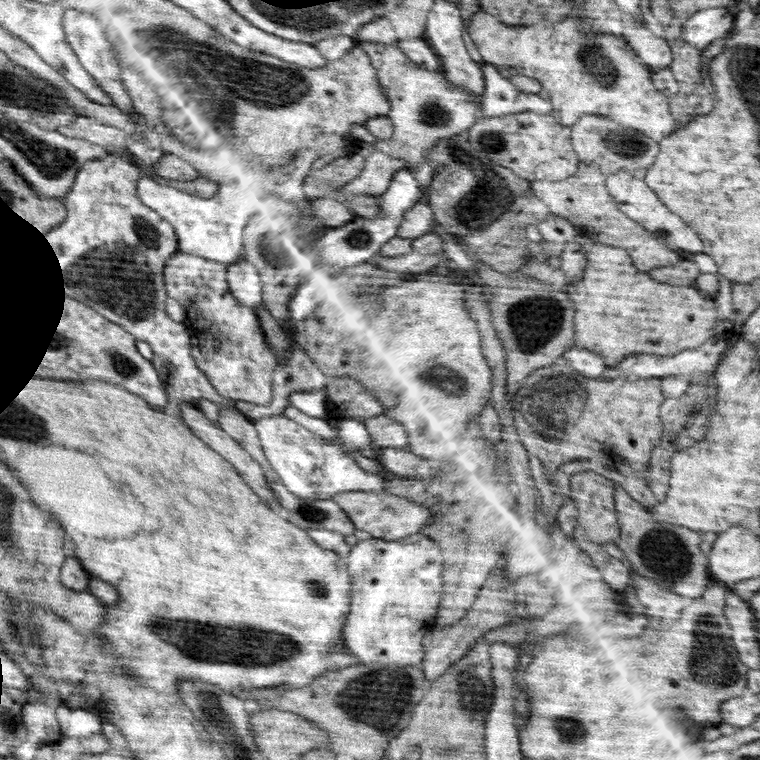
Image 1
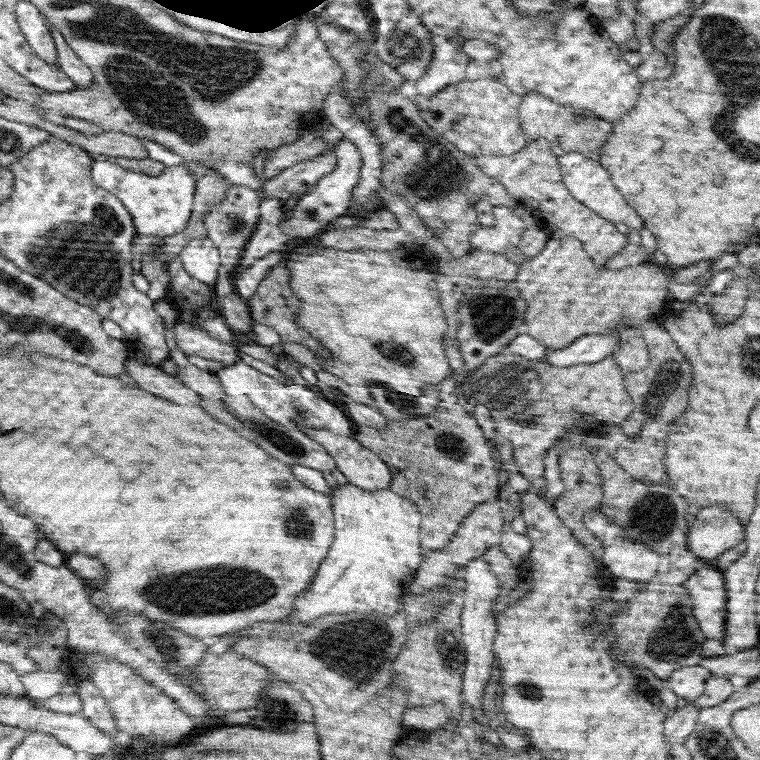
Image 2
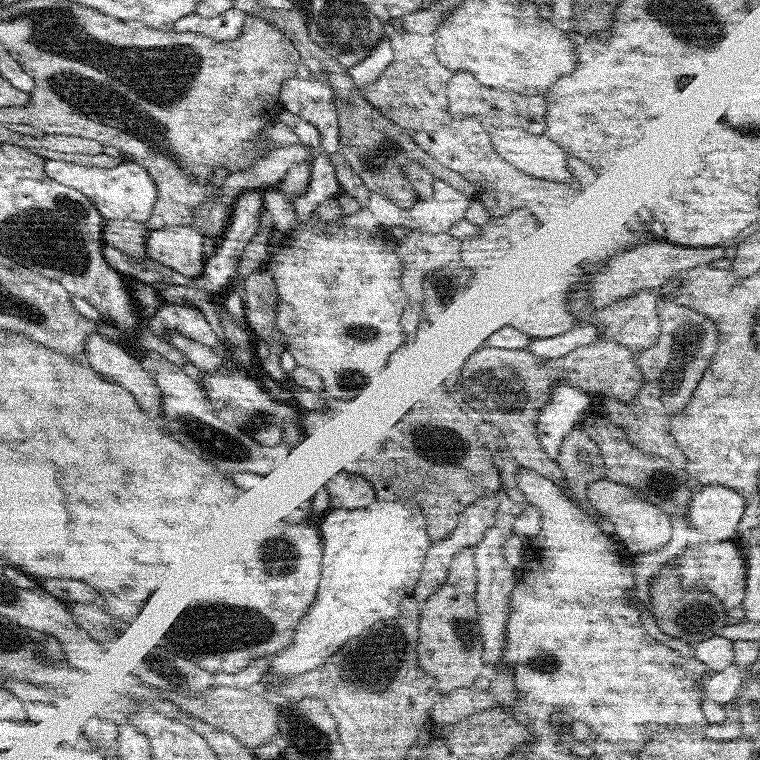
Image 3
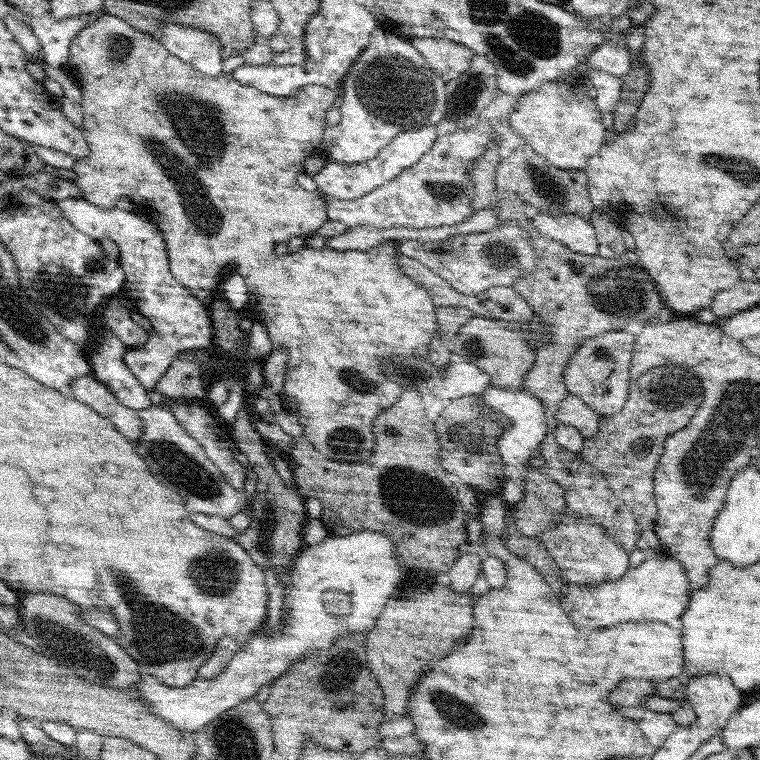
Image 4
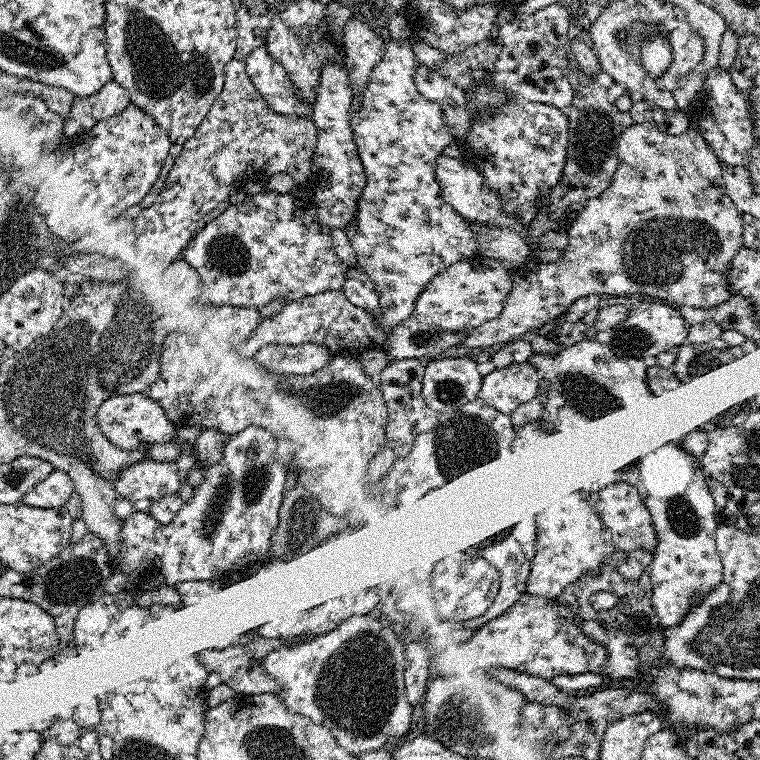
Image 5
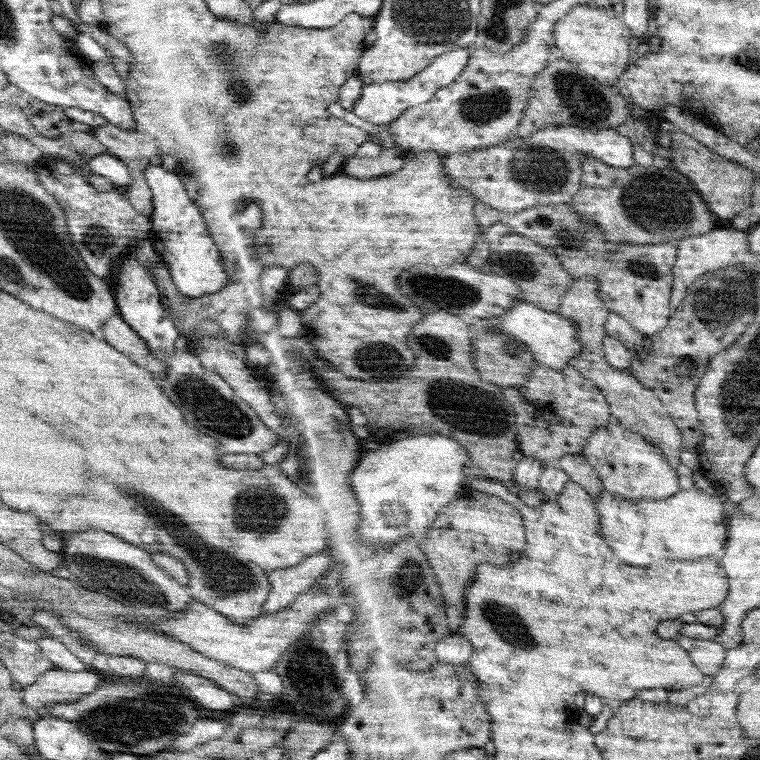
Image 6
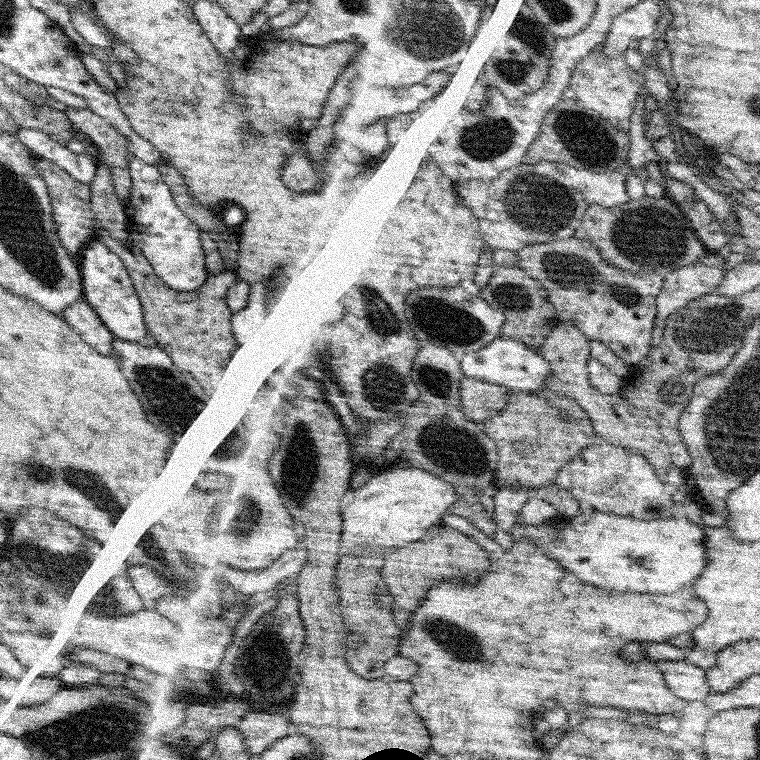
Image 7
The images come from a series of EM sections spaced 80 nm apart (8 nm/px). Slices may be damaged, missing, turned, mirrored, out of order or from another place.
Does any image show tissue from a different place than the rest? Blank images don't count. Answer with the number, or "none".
5

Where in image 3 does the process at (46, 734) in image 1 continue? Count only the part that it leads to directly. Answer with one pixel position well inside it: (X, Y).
(2, 705)

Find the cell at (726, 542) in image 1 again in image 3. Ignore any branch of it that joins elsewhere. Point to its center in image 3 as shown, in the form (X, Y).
(716, 511)

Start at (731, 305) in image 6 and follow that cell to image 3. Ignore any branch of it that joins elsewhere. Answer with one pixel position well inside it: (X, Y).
(689, 341)

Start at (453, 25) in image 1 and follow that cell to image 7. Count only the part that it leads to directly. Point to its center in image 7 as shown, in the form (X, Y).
(424, 27)

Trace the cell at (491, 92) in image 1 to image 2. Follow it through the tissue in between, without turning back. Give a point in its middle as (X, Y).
(450, 65)

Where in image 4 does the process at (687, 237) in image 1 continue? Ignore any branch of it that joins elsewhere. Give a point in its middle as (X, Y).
(575, 232)

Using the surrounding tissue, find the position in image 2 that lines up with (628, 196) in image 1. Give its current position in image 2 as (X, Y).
(581, 177)

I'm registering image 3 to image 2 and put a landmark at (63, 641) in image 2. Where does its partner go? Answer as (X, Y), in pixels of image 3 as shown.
(60, 664)

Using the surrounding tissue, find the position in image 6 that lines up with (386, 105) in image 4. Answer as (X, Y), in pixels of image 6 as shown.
(421, 26)

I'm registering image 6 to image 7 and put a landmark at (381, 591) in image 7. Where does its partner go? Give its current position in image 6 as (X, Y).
(417, 562)

